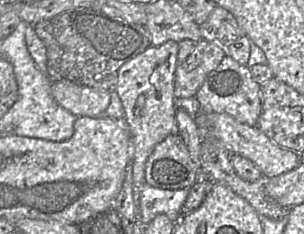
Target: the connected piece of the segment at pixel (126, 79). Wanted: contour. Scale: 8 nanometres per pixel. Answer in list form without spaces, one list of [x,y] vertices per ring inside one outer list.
[[[167,41],[162,45],[159,46],[152,46],[150,45],[146,50],[144,50],[142,53],[138,54],[131,60],[125,62],[118,71],[118,76],[117,76],[117,81],[114,86],[114,91],[118,94],[120,97],[120,100],[122,102],[124,112],[125,112],[125,122],[128,125],[128,128],[130,130],[131,138],[132,138],[132,143],[133,143],[133,180],[134,180],[134,186],[140,188],[140,193],[141,193],[141,187],[143,186],[145,181],[145,164],[150,156],[150,154],[153,152],[155,146],[162,142],[167,136],[171,134],[178,134],[178,126],[176,122],[176,112],[177,108],[175,106],[175,95],[174,95],[174,81],[175,81],[175,71],[178,65],[178,43],[175,41]]]

